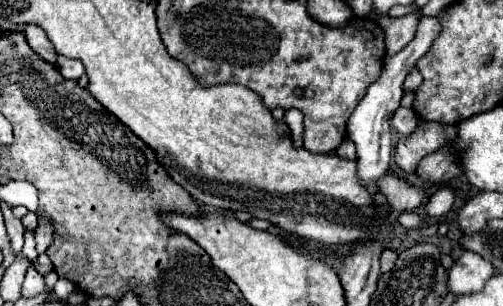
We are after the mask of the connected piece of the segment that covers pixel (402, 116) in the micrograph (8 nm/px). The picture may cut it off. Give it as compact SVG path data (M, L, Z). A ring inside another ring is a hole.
M400 106L394 116L392 116L392 126L402 134L402 136L410 136L416 130L418 124L418 116L414 114L414 110L410 108L402 108Z

